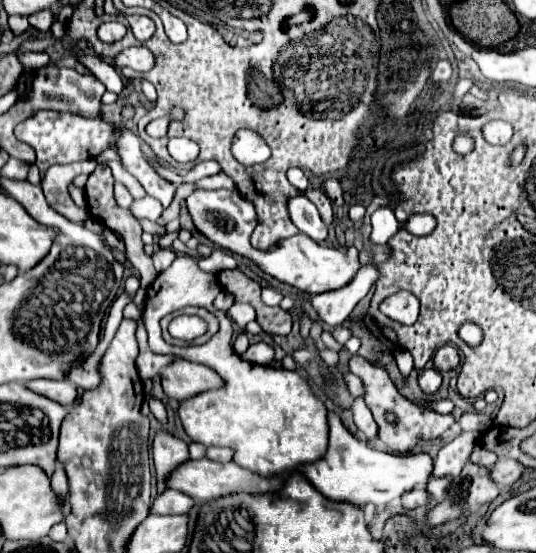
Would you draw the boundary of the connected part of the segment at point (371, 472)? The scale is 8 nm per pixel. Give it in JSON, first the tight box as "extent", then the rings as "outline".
{"extent":[296,412,432,508],"outline":[[[328,412],[328,426],[330,426],[330,444],[326,456],[318,462],[302,464],[296,468],[320,494],[328,500],[348,502],[358,508],[366,504],[386,506],[394,498],[400,498],[404,492],[416,488],[418,484],[424,486],[432,474],[432,458],[428,454],[408,454],[396,456],[376,448],[368,448],[368,444],[354,438],[346,426],[342,424],[336,412]]]}

